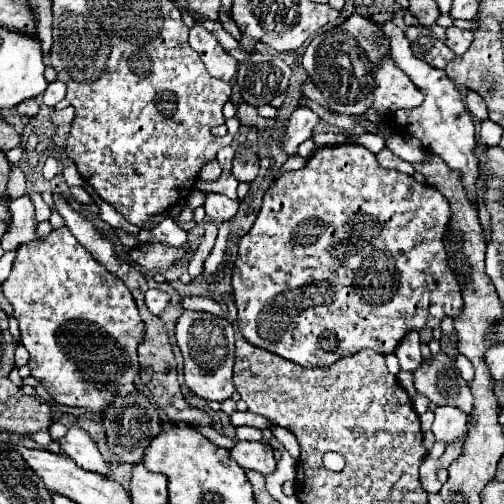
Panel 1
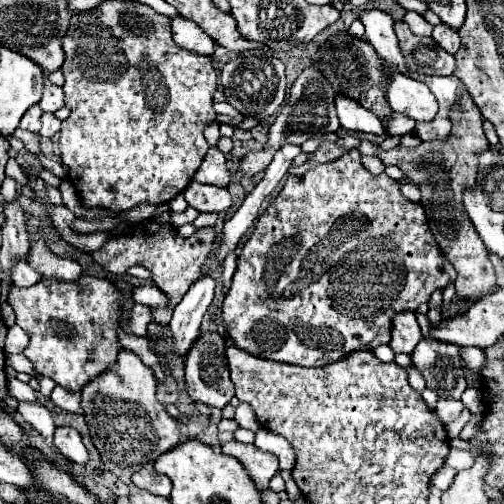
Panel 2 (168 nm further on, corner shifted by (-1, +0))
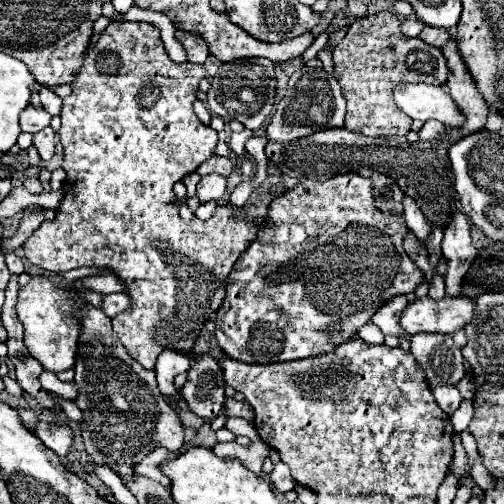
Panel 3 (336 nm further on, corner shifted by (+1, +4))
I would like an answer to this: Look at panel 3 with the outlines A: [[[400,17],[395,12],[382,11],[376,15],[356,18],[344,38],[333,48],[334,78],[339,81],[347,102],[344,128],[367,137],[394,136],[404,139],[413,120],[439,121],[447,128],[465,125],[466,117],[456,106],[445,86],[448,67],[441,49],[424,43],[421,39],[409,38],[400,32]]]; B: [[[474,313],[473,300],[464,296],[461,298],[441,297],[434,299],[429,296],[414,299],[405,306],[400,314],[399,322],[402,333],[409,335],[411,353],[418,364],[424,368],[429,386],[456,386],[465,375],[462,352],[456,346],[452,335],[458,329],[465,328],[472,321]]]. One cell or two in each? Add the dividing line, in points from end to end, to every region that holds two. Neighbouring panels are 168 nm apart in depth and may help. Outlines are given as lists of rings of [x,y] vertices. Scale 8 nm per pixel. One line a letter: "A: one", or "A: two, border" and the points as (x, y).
A: two, border (444, 86), (423, 82), (400, 83), (392, 91), (393, 99), (395, 104), (410, 117)
B: two, border (410, 336), (420, 332), (439, 332), (451, 336)

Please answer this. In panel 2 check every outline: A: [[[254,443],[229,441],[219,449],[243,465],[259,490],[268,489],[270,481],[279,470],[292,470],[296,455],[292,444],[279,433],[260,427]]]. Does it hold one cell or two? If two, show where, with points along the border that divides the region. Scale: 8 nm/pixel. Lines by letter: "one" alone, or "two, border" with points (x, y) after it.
A: two, border (253, 444), (271, 452), (277, 458), (279, 469)

